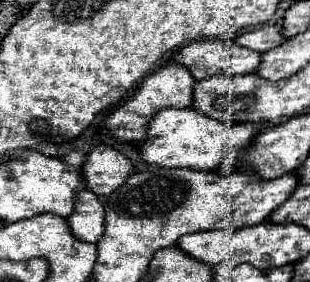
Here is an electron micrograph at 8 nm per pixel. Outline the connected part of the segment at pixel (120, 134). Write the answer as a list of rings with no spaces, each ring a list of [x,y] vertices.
[[[178,62],[166,64],[166,66],[158,68],[156,72],[152,72],[150,76],[146,76],[142,86],[136,90],[134,98],[130,96],[124,104],[114,108],[112,114],[102,122],[102,126],[108,126],[116,140],[142,142],[144,138],[148,138],[148,120],[152,120],[152,116],[156,116],[156,112],[160,112],[164,108],[192,106],[194,84],[196,84],[196,80],[188,72],[188,68],[184,68],[184,64],[178,64]]]

